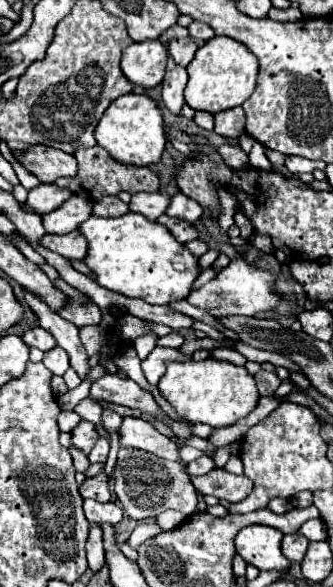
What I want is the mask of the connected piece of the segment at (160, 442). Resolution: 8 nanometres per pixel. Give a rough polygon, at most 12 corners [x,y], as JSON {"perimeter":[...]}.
{"perimeter":[[125,417],[121,443],[157,457],[175,459],[183,467],[177,445],[153,425]]}

